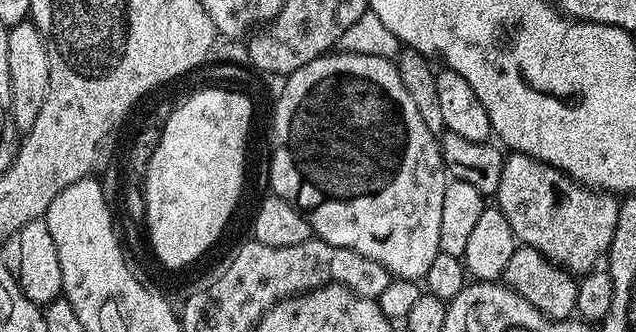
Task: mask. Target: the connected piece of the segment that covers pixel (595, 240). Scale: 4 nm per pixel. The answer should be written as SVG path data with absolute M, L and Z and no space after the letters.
M511 152L503 161L501 170L501 182L497 186L494 199L497 201L497 207L509 218L509 226L513 226L513 234L520 245L532 248L541 253L545 258L549 258L554 264L561 268L566 268L572 274L586 274L596 267L598 260L602 261L607 253L611 251L613 234L617 230L617 214L619 213L620 201L614 195L606 192L600 192L593 188L586 188L584 184L579 184L575 180L570 180L561 170L557 170L548 164L542 164L541 161L535 160L532 156L526 156L520 152Z

